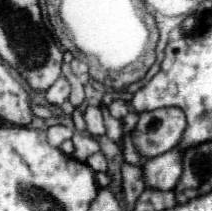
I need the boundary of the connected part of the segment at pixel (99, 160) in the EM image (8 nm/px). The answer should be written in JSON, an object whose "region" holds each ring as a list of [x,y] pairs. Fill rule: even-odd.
{"region":[[[99,151],[99,153],[93,153],[89,159],[87,159],[87,165],[93,169],[93,171],[107,171],[107,159],[105,155]]]}

